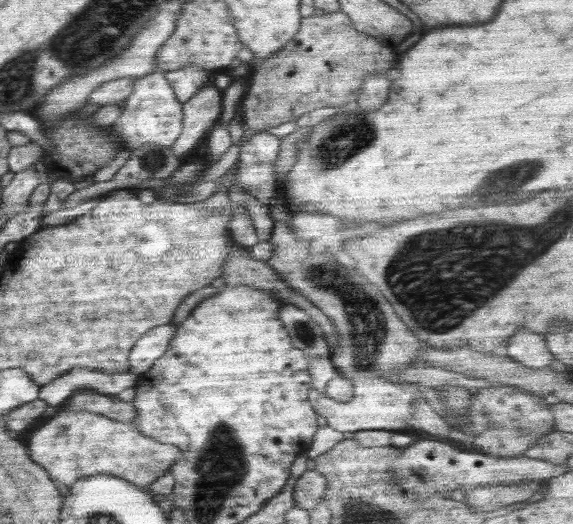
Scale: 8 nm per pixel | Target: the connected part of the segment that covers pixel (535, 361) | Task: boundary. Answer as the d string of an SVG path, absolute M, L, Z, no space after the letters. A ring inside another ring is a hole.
M519 329L507 341L507 356L520 361L529 368L545 368L554 359L545 336L531 329Z

